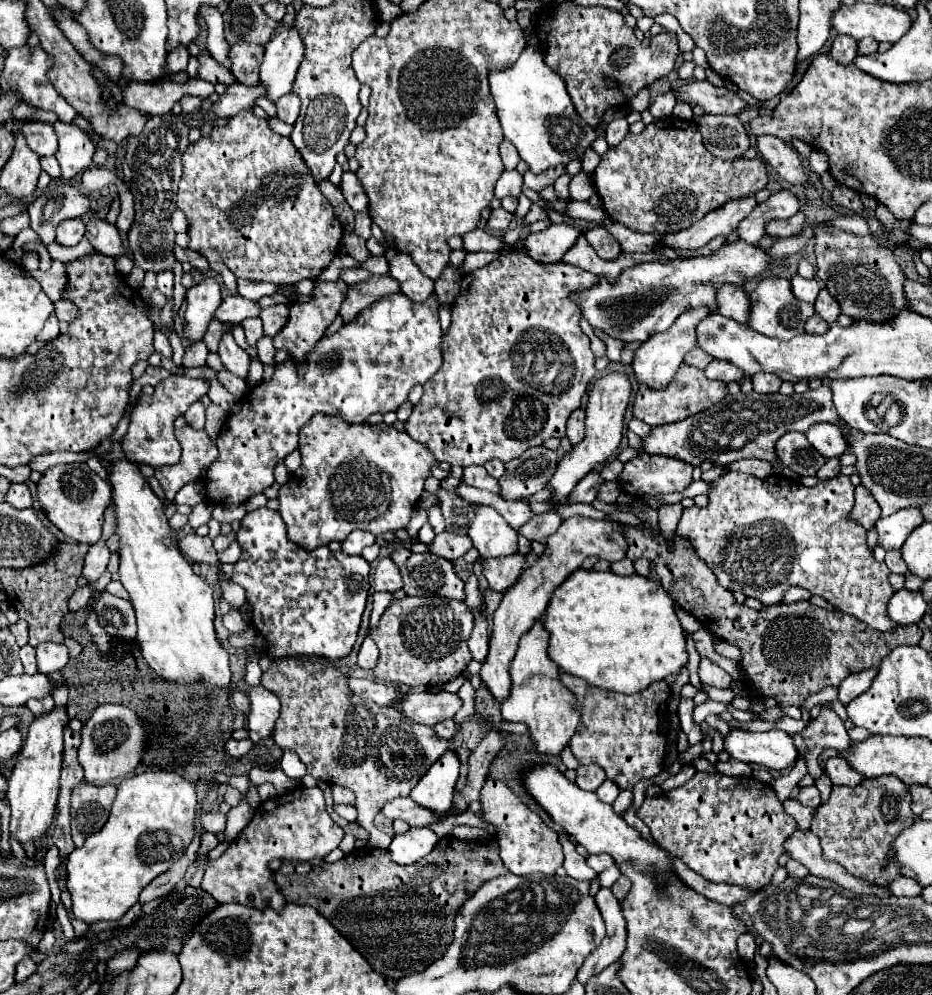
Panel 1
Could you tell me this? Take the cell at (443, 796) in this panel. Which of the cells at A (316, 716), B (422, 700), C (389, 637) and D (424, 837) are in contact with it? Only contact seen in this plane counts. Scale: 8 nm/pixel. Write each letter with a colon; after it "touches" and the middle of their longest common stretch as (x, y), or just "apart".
A: touches (427, 770)
B: apart
C: apart
D: apart

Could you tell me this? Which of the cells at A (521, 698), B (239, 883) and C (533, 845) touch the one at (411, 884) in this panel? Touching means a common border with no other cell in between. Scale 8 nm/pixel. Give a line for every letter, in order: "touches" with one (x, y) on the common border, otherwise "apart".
A: apart
B: touches (278, 887)
C: touches (500, 854)

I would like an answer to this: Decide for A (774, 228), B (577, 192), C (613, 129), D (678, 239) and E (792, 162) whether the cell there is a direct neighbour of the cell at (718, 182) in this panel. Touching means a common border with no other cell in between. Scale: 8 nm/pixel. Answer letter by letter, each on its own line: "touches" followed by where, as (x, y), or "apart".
A: apart
B: touches (593, 184)
C: touches (621, 141)
D: touches (709, 212)
E: touches (764, 161)

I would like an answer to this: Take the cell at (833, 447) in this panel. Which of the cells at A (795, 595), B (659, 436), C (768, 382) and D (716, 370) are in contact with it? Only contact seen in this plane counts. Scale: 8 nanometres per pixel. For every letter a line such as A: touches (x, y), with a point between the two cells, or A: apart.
A: apart
B: touches (821, 422)
C: apart
D: apart

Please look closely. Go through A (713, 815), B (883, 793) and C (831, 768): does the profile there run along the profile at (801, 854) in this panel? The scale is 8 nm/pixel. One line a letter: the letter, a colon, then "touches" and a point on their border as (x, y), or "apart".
A: touches (787, 837)
B: touches (841, 864)
C: apart

